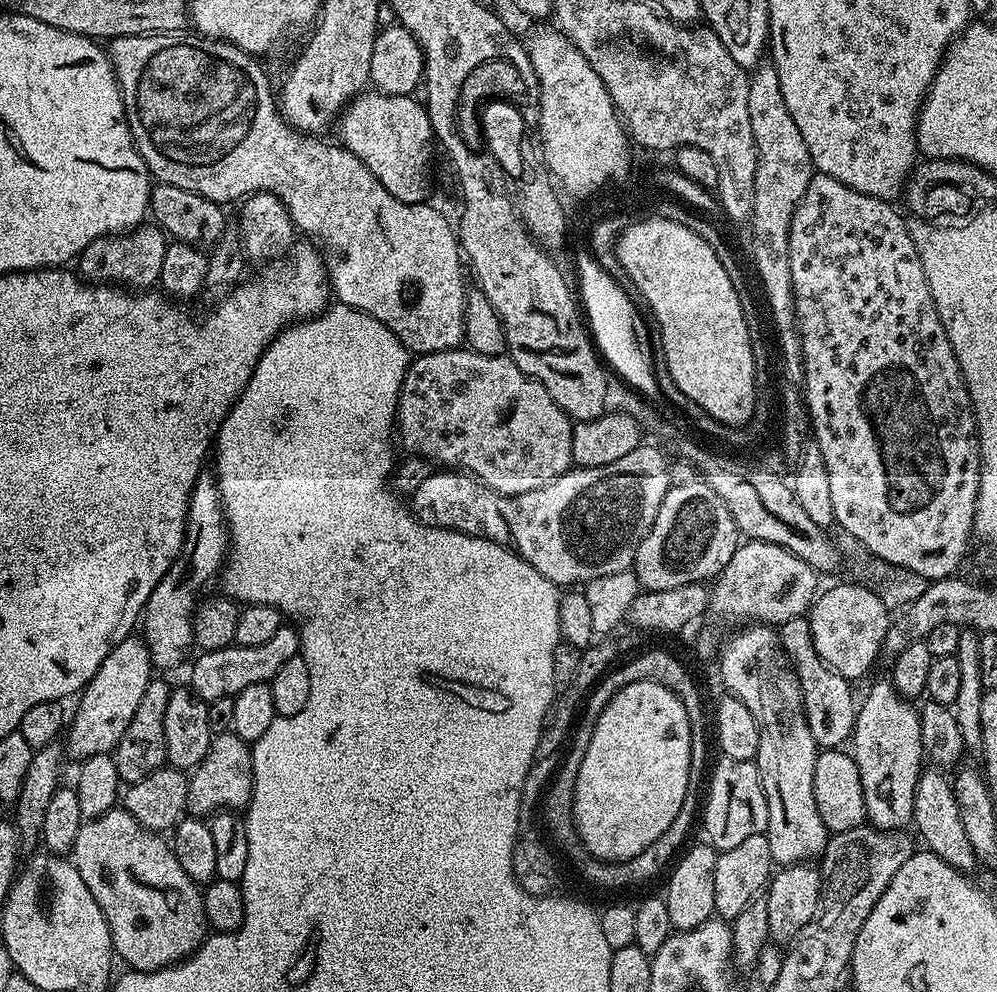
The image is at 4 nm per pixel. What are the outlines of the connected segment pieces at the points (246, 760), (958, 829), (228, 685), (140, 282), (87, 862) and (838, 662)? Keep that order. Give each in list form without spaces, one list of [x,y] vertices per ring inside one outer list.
[[[235,732],[213,735],[206,758],[188,781],[187,811],[197,818],[208,818],[221,810],[244,810],[252,797],[252,749]]]
[[[921,771],[914,794],[914,814],[912,824],[920,831],[919,839],[925,840],[927,851],[938,857],[946,868],[953,868],[965,874],[972,874],[978,868],[974,849],[962,827],[962,817],[958,814],[958,802],[952,789],[951,779],[943,771]]]
[[[281,626],[278,634],[274,634],[274,638],[270,638],[270,642],[262,642],[262,646],[257,648],[233,646],[213,652],[201,651],[200,657],[196,661],[194,661],[195,659],[191,661],[193,664],[190,687],[206,701],[217,700],[223,696],[237,696],[242,690],[246,690],[246,686],[267,684],[272,681],[280,667],[299,652],[300,633],[292,626]]]
[[[152,222],[141,223],[127,232],[103,236],[90,242],[90,246],[86,246],[86,250],[80,252],[79,275],[94,284],[127,286],[132,290],[151,289],[159,281],[162,258],[169,243],[164,229]]]
[[[123,806],[111,808],[106,814],[102,814],[93,820],[85,820],[78,830],[78,838],[72,844],[70,859],[76,865],[78,874],[82,874],[82,882],[86,882],[86,887],[90,890],[90,894],[94,894],[94,902],[98,902],[98,906],[110,926],[113,953],[119,959],[121,956],[128,963],[127,967],[129,969],[138,972],[156,972],[159,968],[170,968],[172,965],[180,963],[181,960],[187,960],[209,935],[210,929],[208,919],[204,913],[204,898],[201,889],[188,877],[186,870],[182,870],[182,865],[178,862],[171,843],[161,833],[152,832],[149,828],[141,826],[138,818],[134,818],[134,814],[130,814]]]
[[[836,584],[817,595],[807,622],[814,638],[814,650],[818,650],[822,662],[849,682],[856,682],[875,666],[876,659],[884,652],[890,609],[873,589],[871,592],[860,584]]]

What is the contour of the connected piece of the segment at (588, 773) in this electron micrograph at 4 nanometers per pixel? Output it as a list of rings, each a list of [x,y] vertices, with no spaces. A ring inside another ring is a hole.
[[[653,680],[636,681],[622,686],[607,703],[602,714],[598,714],[598,722],[594,726],[594,738],[590,738],[590,746],[586,746],[586,758],[582,758],[582,767],[578,769],[572,818],[576,822],[576,836],[579,843],[584,845],[584,851],[598,860],[615,862],[634,858],[638,854],[642,854],[642,850],[646,850],[646,846],[662,840],[666,830],[670,830],[674,818],[678,818],[678,814],[682,810],[682,802],[690,794],[688,783],[692,780],[692,763],[694,763],[694,757],[691,750],[691,724],[690,718],[687,717],[686,706],[666,686],[659,685]]]

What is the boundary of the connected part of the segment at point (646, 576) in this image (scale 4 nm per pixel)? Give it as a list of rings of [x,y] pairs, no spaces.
[[[703,479],[688,484],[673,483],[666,498],[662,498],[662,506],[658,506],[654,526],[636,551],[634,573],[640,579],[639,587],[661,592],[674,590],[674,586],[715,581],[726,562],[730,562],[737,543],[736,523],[730,510],[726,510],[726,502]]]

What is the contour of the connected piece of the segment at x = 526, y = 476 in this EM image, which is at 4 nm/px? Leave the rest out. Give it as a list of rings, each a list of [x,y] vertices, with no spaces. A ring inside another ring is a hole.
[[[461,346],[459,348],[446,348],[441,352],[426,352],[417,355],[409,363],[408,373],[404,375],[404,381],[400,387],[400,397],[396,407],[395,431],[398,433],[399,447],[401,444],[406,450],[405,453],[423,456],[433,465],[443,466],[448,470],[459,466],[486,486],[493,488],[498,494],[513,496],[514,494],[526,494],[526,490],[538,490],[573,467],[572,451],[570,450],[572,425],[573,421],[567,416],[563,408],[558,406],[558,402],[554,402],[554,398],[550,398],[550,394],[541,386],[539,380],[533,380],[531,376],[527,376],[507,355],[489,354],[473,350],[468,346]]]

